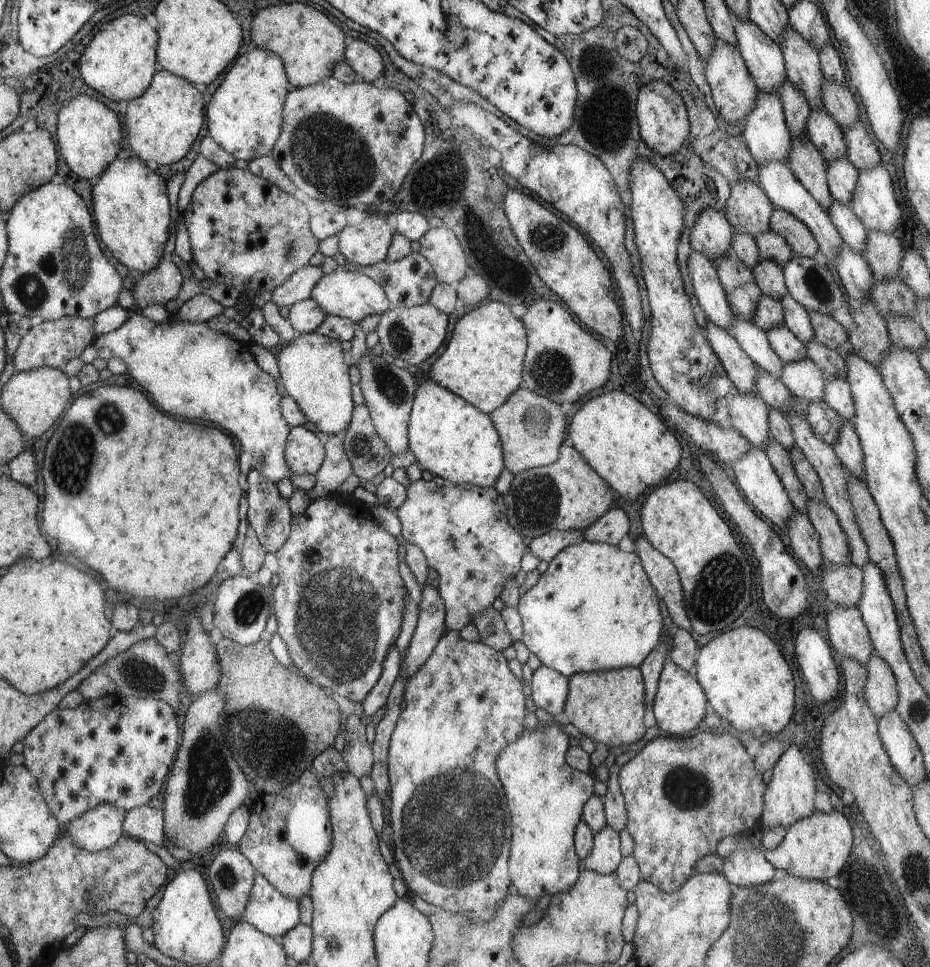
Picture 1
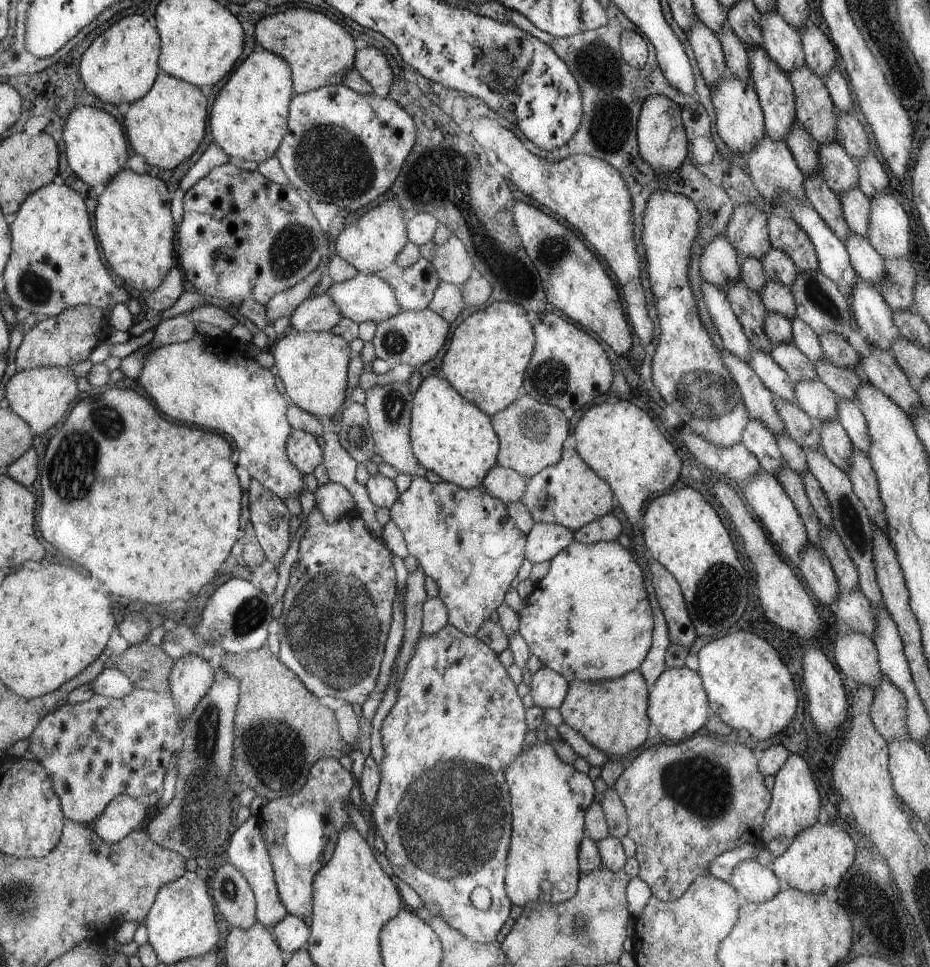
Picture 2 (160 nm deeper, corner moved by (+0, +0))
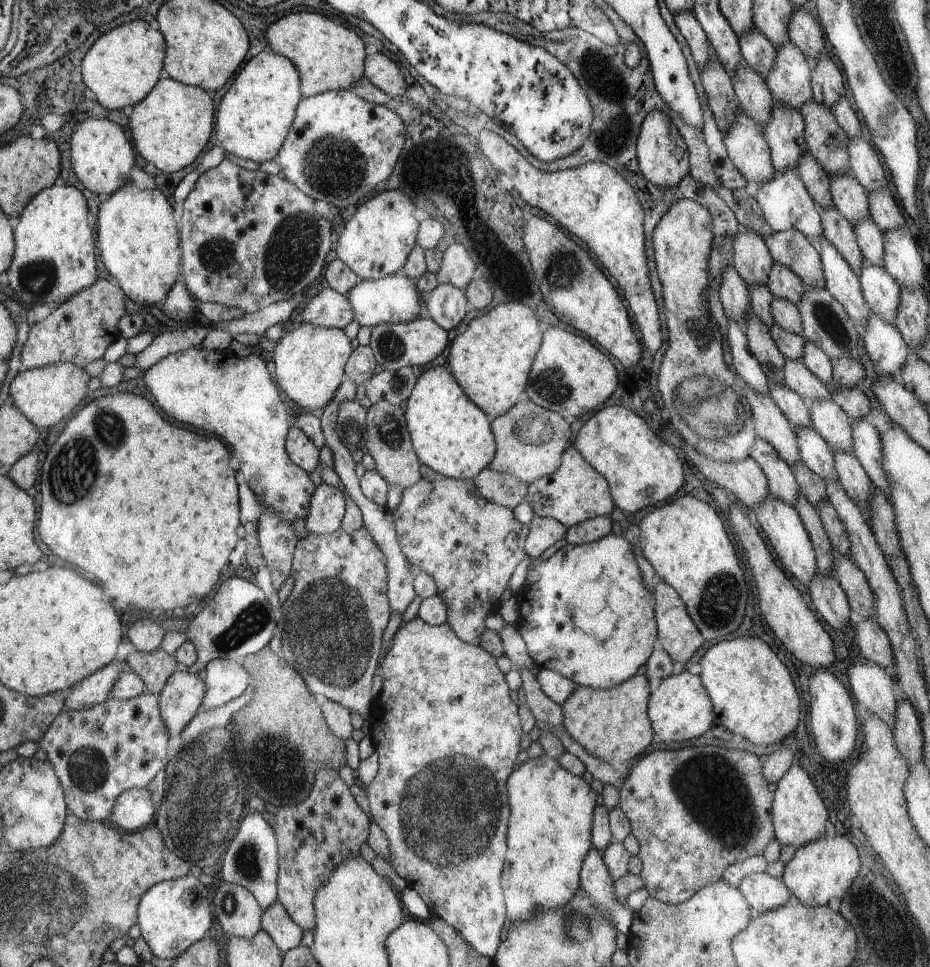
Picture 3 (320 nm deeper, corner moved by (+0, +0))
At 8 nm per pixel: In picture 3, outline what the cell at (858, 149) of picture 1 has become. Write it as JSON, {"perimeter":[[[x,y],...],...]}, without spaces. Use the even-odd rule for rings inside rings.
{"perimeter":[[[889,189],[868,193],[870,218],[884,231],[893,231],[905,226],[904,216],[898,202]]]}

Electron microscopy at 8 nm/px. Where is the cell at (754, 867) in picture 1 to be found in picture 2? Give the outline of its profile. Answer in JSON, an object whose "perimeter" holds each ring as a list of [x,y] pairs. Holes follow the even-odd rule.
{"perimeter":[[[744,860],[738,864],[738,867],[732,872],[729,884],[739,893],[742,901],[756,903],[770,900],[776,892],[780,891],[780,882],[769,866],[762,866],[754,860]]]}

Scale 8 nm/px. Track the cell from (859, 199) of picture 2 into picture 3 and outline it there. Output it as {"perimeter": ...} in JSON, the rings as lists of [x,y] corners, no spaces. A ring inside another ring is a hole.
{"perimeter":[[[868,218],[854,225],[854,232],[863,258],[871,265],[884,267],[883,230],[871,218]]]}

